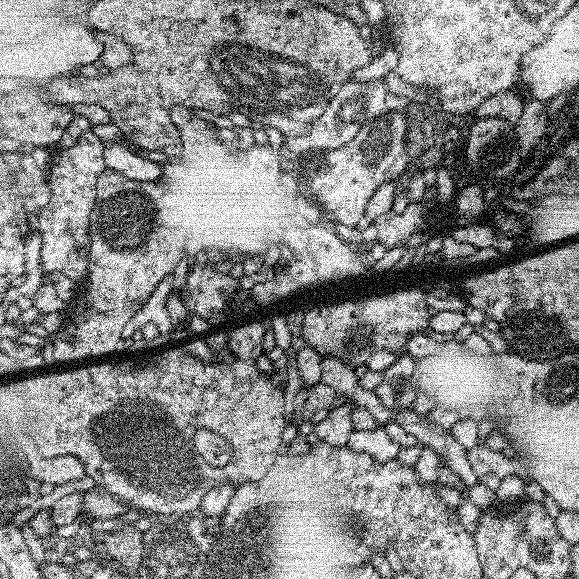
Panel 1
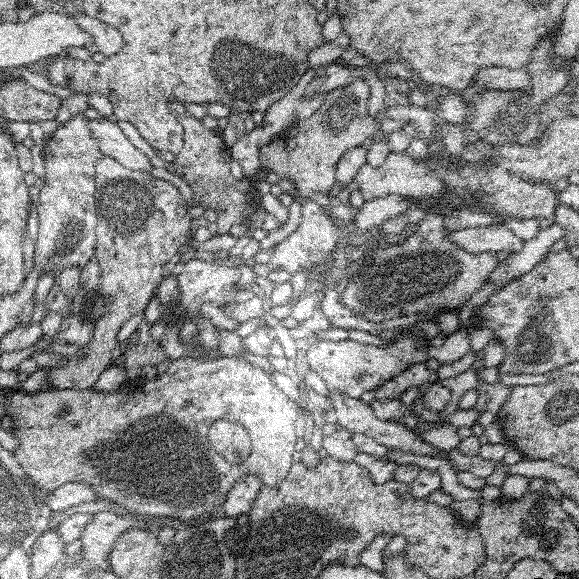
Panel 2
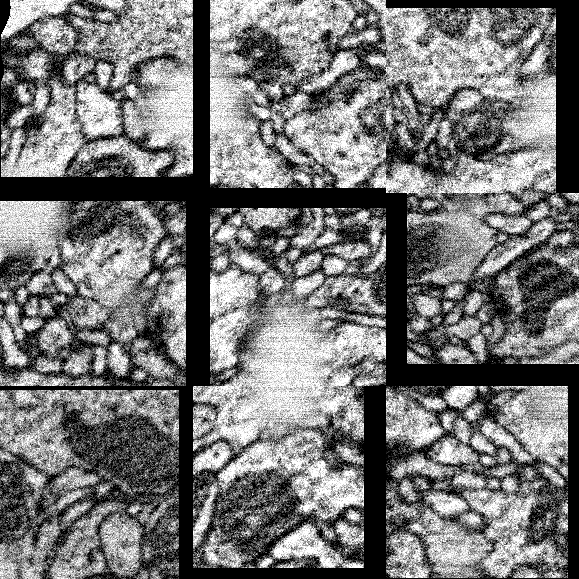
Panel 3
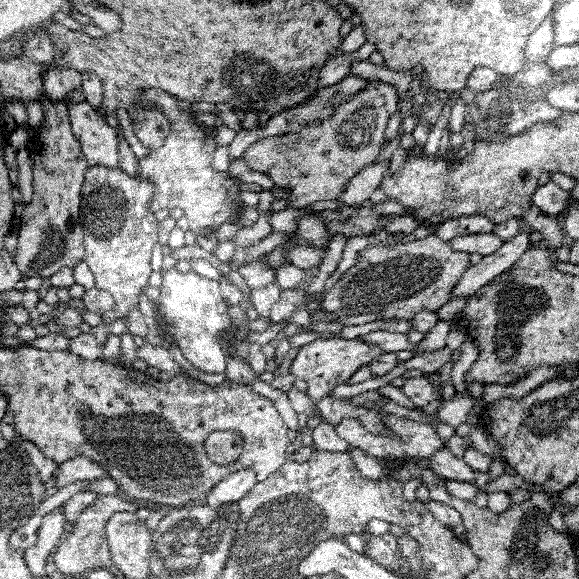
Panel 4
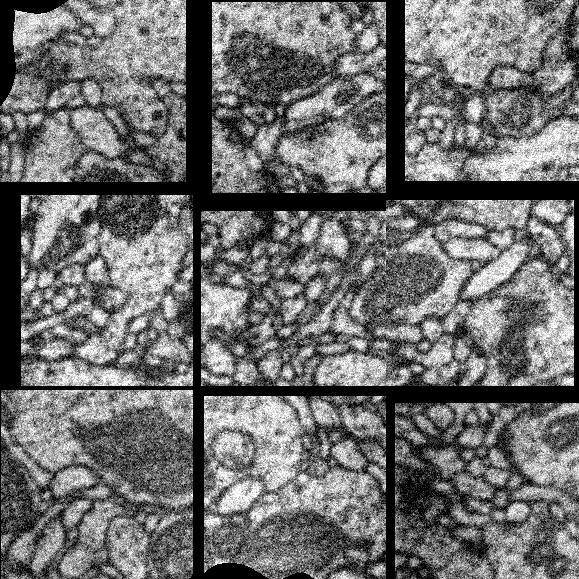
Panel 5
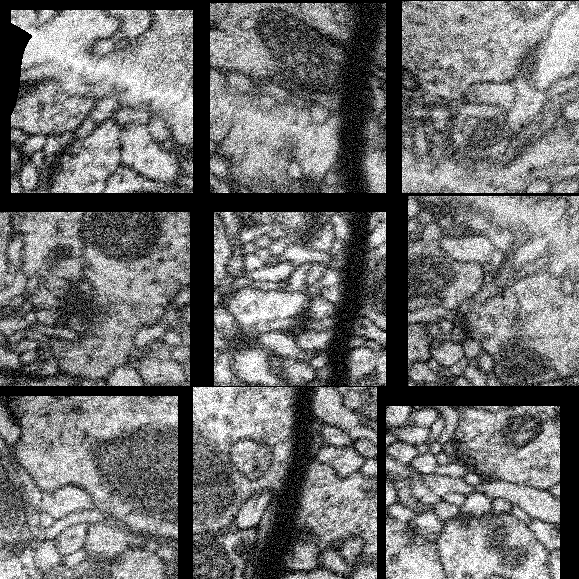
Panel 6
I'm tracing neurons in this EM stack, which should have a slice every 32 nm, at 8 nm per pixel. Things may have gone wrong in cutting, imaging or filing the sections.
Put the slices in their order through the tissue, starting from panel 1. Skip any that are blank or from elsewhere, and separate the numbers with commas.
1, 6, 2, 5, 4, 3

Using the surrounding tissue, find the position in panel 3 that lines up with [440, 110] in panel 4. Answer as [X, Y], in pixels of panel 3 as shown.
[426, 125]

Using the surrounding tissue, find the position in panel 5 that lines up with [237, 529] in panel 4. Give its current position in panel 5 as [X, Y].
[246, 537]

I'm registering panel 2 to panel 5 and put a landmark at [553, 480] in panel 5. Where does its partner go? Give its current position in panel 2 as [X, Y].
[550, 454]

